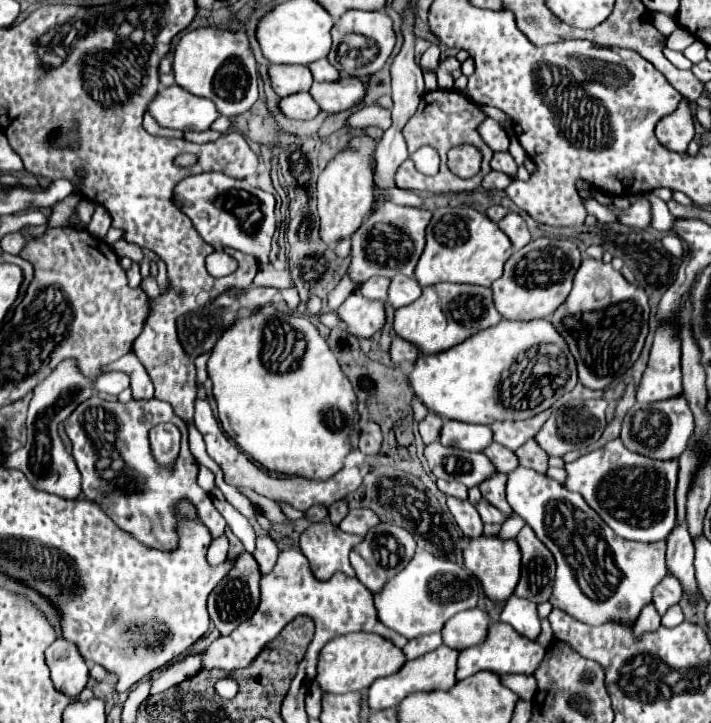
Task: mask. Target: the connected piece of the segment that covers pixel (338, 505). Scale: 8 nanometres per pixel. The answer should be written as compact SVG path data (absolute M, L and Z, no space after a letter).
M345 499L335 501L335 503L329 507L329 521L331 521L333 525L339 525L339 523L345 519L347 511L349 511L349 505L347 505Z

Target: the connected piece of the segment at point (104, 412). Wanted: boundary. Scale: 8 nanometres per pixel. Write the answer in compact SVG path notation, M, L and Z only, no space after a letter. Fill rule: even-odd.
M91 397L87 401L83 401L65 421L65 433L71 439L73 445L73 457L77 461L77 467L83 475L83 495L91 501L95 501L123 531L131 533L137 541L141 541L145 547L157 549L157 551L175 551L179 547L179 535L177 535L177 527L179 527L179 517L175 513L175 505L181 499L187 499L193 503L199 521L209 529L211 537L217 539L223 535L225 529L225 519L221 517L221 513L213 507L211 495L205 493L199 485L197 485L197 461L189 451L189 443L187 443L187 425L185 421L181 421L175 413L173 407L165 401L159 399L149 399L149 401L135 401L131 399L129 403L119 403L119 401L103 401L99 397ZM159 423L173 423L177 425L177 429L181 431L181 448L179 456L173 465L173 469L165 469L159 467L151 455L149 449L149 429L159 425Z

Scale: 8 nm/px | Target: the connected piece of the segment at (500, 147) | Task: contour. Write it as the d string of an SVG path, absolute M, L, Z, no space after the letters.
M493 119L483 121L483 125L479 127L479 133L481 133L483 141L485 141L495 153L509 149L509 135L503 131L503 127L501 127L497 121L493 121Z

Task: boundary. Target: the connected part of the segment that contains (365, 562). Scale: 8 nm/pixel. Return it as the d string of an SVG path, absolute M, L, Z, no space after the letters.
M381 523L375 529L371 529L371 533L365 535L363 543L359 543L351 551L351 565L357 573L355 577L371 593L379 593L403 567L407 567L407 563L413 559L413 555L415 555L415 539L411 537L411 533L407 533L405 529L399 529L397 525Z

